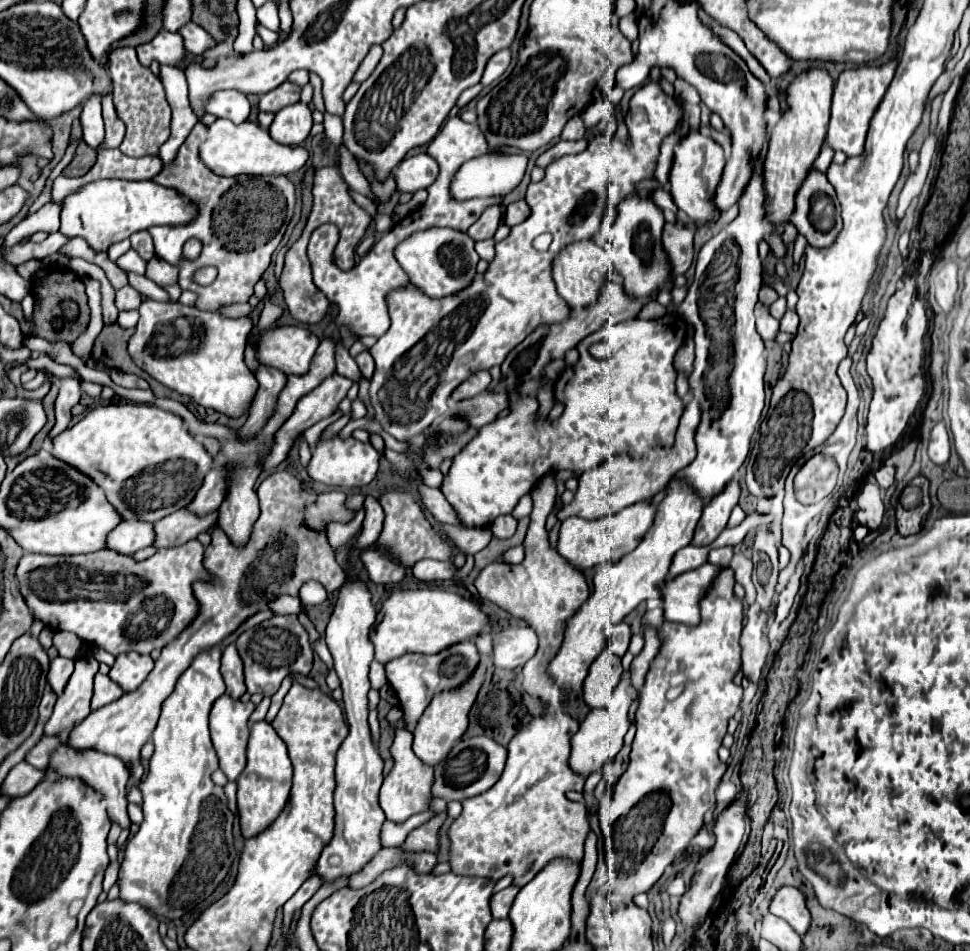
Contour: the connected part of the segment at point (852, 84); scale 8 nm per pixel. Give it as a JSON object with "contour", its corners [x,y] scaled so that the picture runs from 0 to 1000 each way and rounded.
{"contour":[[[919,62],[912,68],[888,68],[888,73],[871,73],[861,87],[859,110],[857,110],[857,127],[851,150],[859,157],[867,157],[873,165],[884,165],[890,161],[892,142],[896,136],[896,127],[904,117],[925,70],[925,62]]]}

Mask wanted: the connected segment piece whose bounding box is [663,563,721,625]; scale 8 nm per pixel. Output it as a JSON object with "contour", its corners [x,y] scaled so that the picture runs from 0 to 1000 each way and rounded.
{"contour":[[[723,594],[714,600],[706,600],[686,615],[684,647],[688,653],[719,657],[721,655],[721,632],[729,624],[735,607],[739,607],[743,596]]]}

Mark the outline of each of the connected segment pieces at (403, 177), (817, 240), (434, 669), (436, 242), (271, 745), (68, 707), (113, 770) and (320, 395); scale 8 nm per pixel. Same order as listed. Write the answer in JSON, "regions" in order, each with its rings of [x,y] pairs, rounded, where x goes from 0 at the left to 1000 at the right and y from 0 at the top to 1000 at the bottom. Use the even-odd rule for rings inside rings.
{"regions":[[[[440,161],[420,165],[405,178],[411,203],[428,203],[432,199],[440,199],[448,190],[451,182],[453,176]]],[[[836,178],[834,186],[830,186],[830,190],[826,192],[826,199],[822,201],[822,207],[820,207],[820,222],[815,224],[813,234],[820,237],[822,245],[830,247],[832,256],[838,260],[853,260],[865,247],[865,243],[869,239],[867,218],[865,218],[859,195],[853,190],[853,186],[846,180]]],[[[475,674],[475,678],[465,678],[463,682],[457,682],[455,687],[448,687],[448,689],[422,687],[401,695],[397,699],[399,720],[405,725],[407,733],[411,735],[411,741],[418,750],[415,756],[420,760],[420,767],[424,769],[428,764],[428,760],[432,758],[432,754],[436,752],[438,743],[442,741],[448,729],[475,720],[479,714],[484,714],[492,697],[494,697],[494,685],[488,674]]],[[[438,241],[434,245],[426,245],[420,253],[409,258],[407,270],[418,283],[422,295],[446,314],[481,302],[490,291],[490,279],[494,274],[494,268],[488,262],[488,251],[471,241]]],[[[273,758],[259,762],[253,796],[255,796],[255,804],[244,819],[246,865],[253,880],[263,880],[273,870],[277,870],[294,849],[300,832],[302,807],[296,796],[296,783],[290,779],[290,775],[286,775],[284,767]]],[[[98,691],[77,693],[77,706],[69,716],[63,733],[59,733],[55,752],[46,760],[46,773],[69,771],[75,767],[75,762],[79,762],[94,750],[92,737],[96,731],[96,712],[100,710],[100,706],[102,695]]],[[[59,773],[59,775],[61,775],[63,783],[53,792],[48,809],[55,809],[55,813],[63,813],[63,817],[65,815],[81,817],[90,825],[94,825],[96,830],[106,834],[106,842],[108,842],[112,861],[121,863],[127,872],[133,870],[135,863],[133,863],[133,857],[131,857],[131,840],[129,840],[129,825],[131,825],[131,819],[133,819],[133,811],[131,811],[129,802],[123,796],[112,796],[108,792],[98,792],[98,788],[88,790],[88,792],[79,792],[79,788],[71,788],[67,773]]],[[[343,392],[343,396],[337,396],[327,409],[323,409],[321,413],[310,417],[310,422],[304,428],[304,434],[286,453],[284,468],[271,491],[281,493],[284,489],[288,489],[296,481],[296,476],[298,476],[302,464],[308,460],[308,455],[312,455],[316,449],[325,447],[327,443],[339,438],[349,428],[349,422],[358,415],[362,405],[364,405],[364,401],[360,401],[358,396]]]]}

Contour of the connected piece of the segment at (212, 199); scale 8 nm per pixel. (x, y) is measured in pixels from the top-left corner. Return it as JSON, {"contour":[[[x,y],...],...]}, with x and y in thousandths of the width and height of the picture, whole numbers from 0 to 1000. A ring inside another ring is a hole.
{"contour":[[[203,129],[199,134],[199,138],[195,140],[193,148],[182,159],[182,165],[174,174],[168,174],[166,182],[162,186],[158,186],[160,192],[164,192],[168,197],[174,197],[174,199],[180,199],[182,203],[187,203],[187,207],[201,213],[203,222],[205,222],[203,228],[199,232],[195,232],[195,237],[168,237],[168,239],[164,237],[164,239],[154,241],[154,245],[158,249],[160,270],[164,270],[164,272],[168,272],[174,279],[180,279],[185,283],[182,300],[189,306],[193,304],[193,306],[203,308],[201,321],[207,327],[226,327],[228,323],[257,317],[257,312],[261,310],[261,300],[269,293],[269,289],[277,281],[279,268],[288,260],[288,256],[292,251],[292,245],[296,243],[296,237],[298,237],[298,232],[300,232],[300,228],[304,224],[306,207],[304,207],[304,197],[296,186],[265,186],[265,199],[251,199],[251,192],[255,192],[255,190],[244,188],[244,186],[228,186],[228,184],[222,184],[220,180],[215,180],[207,171],[205,163],[199,157],[199,150],[207,150],[211,146],[211,142],[213,142],[213,134]],[[193,251],[203,251],[209,258],[207,268],[203,272],[199,272],[199,274],[189,270],[189,258],[191,258]],[[209,279],[222,279],[224,281],[224,293],[213,302],[207,302],[207,300],[197,295],[197,289]]]}

